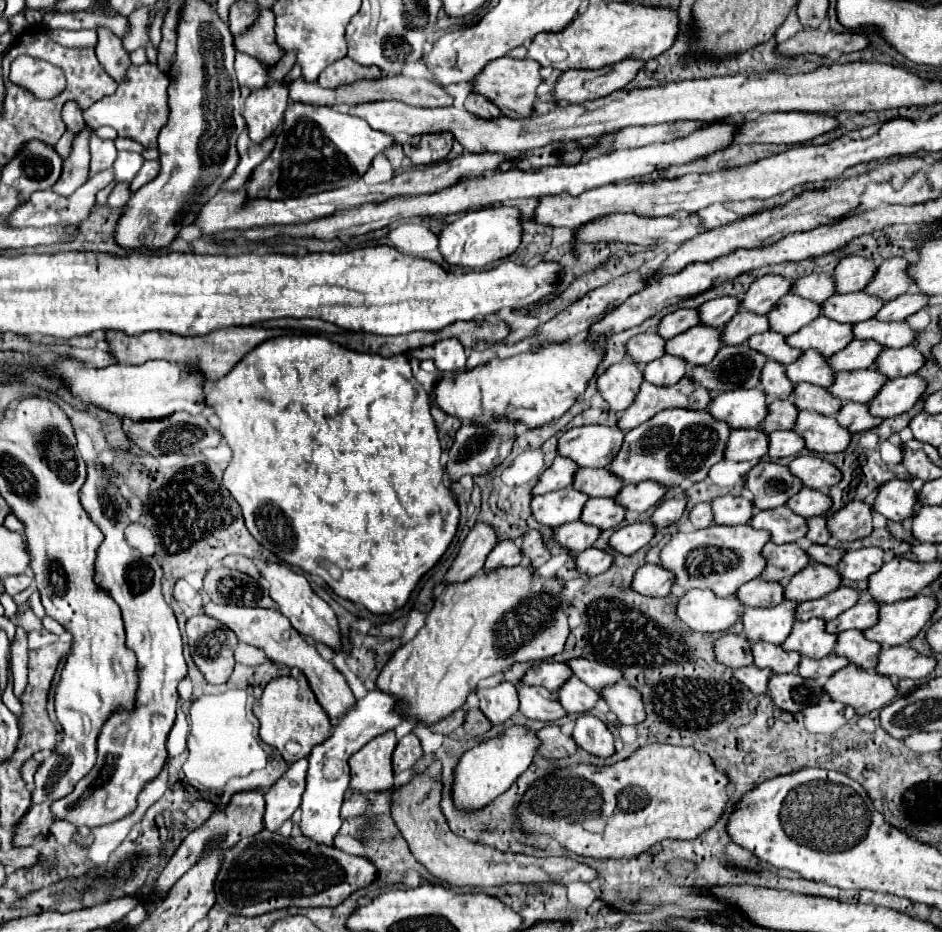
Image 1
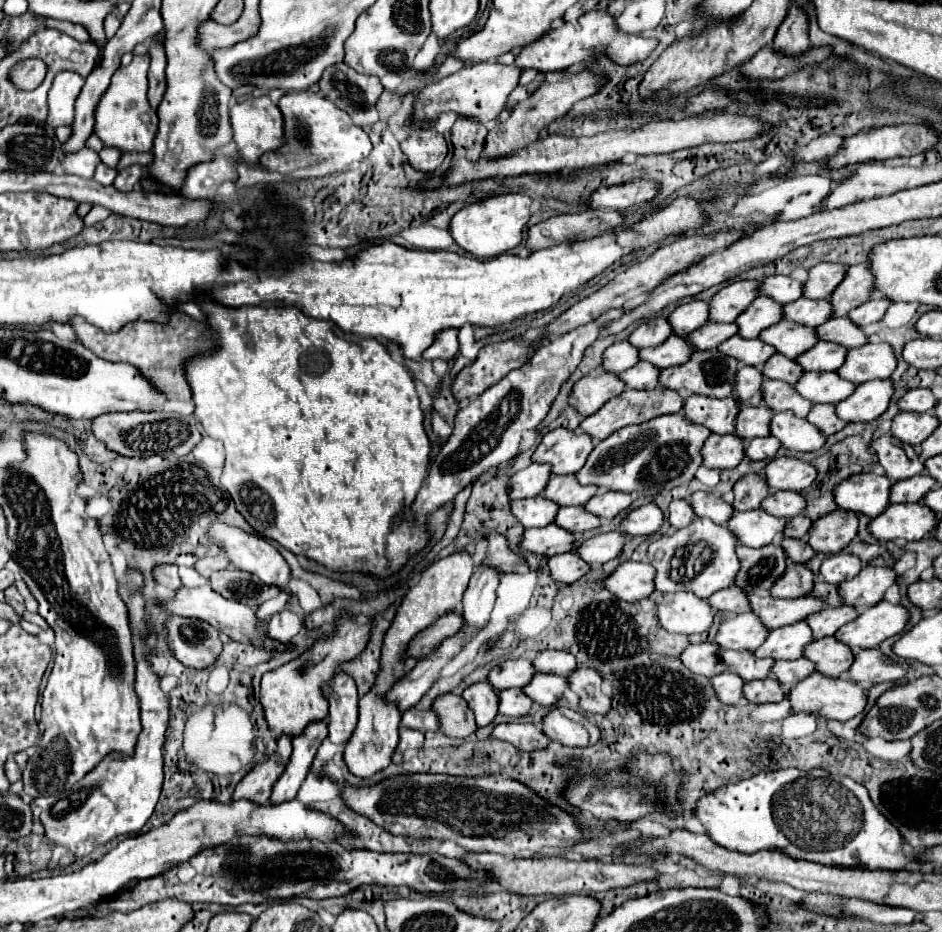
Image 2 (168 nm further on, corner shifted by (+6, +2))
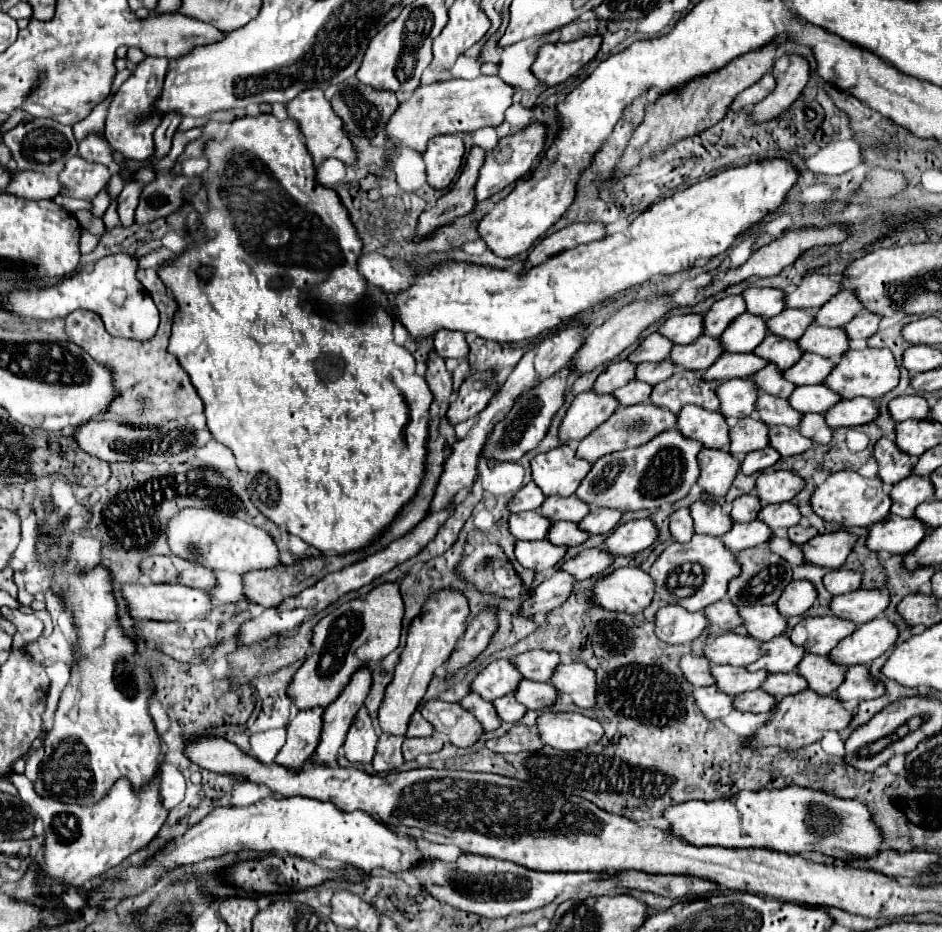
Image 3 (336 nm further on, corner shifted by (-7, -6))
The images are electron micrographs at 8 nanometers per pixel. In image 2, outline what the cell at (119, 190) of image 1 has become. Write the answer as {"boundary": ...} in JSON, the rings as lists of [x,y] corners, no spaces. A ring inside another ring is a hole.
{"boundary":[[[93,206],[93,208],[89,210],[89,214],[83,218],[83,226],[93,226],[93,224],[97,224],[97,222],[105,220],[109,214],[111,214],[111,212],[109,212],[107,208],[101,208],[101,206]]]}

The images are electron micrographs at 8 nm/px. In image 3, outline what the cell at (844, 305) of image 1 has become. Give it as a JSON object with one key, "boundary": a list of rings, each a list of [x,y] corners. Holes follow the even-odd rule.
{"boundary":[[[788,308],[782,314],[774,316],[768,320],[768,330],[772,334],[790,338],[790,340],[798,340],[808,326],[814,324],[814,312],[810,310],[798,310],[798,308]]]}

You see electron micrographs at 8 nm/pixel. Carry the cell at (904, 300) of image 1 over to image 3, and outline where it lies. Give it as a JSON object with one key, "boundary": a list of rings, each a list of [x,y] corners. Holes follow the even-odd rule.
{"boundary":[[[864,310],[862,314],[858,314],[856,318],[850,320],[850,326],[846,326],[846,332],[850,336],[850,346],[856,348],[856,343],[861,339],[869,339],[878,332],[878,324],[880,324],[882,316],[880,314],[872,314],[868,310]]]}

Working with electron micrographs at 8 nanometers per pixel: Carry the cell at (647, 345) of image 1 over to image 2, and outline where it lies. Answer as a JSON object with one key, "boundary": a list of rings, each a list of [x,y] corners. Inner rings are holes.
{"boundary":[[[627,340],[623,342],[615,342],[611,344],[605,352],[603,352],[603,364],[601,368],[613,374],[619,374],[621,370],[627,370],[631,366],[635,366],[639,362],[639,350],[633,348]]]}

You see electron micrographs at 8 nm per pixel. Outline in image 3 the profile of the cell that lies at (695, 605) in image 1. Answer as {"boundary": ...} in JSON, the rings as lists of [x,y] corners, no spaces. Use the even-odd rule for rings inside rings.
{"boundary":[[[668,604],[656,614],[656,632],[666,644],[690,644],[708,628],[704,612],[688,612],[678,604]]]}

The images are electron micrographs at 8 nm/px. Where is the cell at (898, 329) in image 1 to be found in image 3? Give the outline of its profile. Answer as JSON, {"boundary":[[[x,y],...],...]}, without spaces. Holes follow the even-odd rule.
{"boundary":[[[814,324],[798,340],[798,346],[804,352],[814,352],[814,354],[820,354],[838,362],[850,350],[848,342],[850,340],[844,328],[820,328]]]}

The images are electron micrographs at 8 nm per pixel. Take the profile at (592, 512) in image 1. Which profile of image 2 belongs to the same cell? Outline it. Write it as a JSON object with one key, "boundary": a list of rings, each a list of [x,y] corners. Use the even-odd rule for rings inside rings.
{"boundary":[[[565,506],[565,508],[559,508],[555,524],[561,526],[563,530],[569,530],[571,534],[581,534],[585,530],[597,528],[601,522],[597,516],[585,512],[581,506]]]}

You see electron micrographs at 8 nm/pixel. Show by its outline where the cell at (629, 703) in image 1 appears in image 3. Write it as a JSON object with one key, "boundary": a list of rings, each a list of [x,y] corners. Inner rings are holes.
{"boundary":[[[562,664],[558,666],[558,674],[554,674],[554,684],[560,692],[570,694],[574,704],[580,710],[592,710],[598,706],[596,700],[596,672],[590,670],[586,664]]]}

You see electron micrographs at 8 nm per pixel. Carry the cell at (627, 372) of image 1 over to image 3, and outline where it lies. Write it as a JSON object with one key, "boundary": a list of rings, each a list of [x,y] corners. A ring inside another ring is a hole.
{"boundary":[[[594,390],[578,394],[562,420],[560,438],[568,444],[582,440],[596,430],[596,426],[606,422],[618,406],[620,404],[612,394],[598,394]]]}

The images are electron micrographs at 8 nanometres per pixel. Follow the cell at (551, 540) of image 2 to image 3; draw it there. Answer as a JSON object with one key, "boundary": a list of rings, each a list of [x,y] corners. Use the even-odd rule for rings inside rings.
{"boundary":[[[532,540],[532,542],[516,542],[516,560],[524,568],[532,568],[536,572],[544,572],[550,568],[556,568],[562,560],[564,554],[568,552],[568,546],[556,546],[544,540]]]}

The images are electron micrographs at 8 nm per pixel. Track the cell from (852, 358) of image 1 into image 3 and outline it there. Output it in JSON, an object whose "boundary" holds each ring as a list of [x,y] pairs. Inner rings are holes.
{"boundary":[[[804,354],[798,364],[794,364],[790,370],[786,370],[786,378],[794,382],[796,386],[802,384],[820,384],[826,380],[826,376],[834,370],[836,362],[830,358],[822,358],[818,354]]]}

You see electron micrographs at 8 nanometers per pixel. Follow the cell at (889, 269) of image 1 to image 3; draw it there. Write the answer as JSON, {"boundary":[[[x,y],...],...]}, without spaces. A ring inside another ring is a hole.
{"boundary":[[[840,290],[826,306],[822,306],[816,312],[816,326],[828,326],[828,328],[844,328],[860,310],[864,310],[862,302],[856,298],[854,290]]]}

